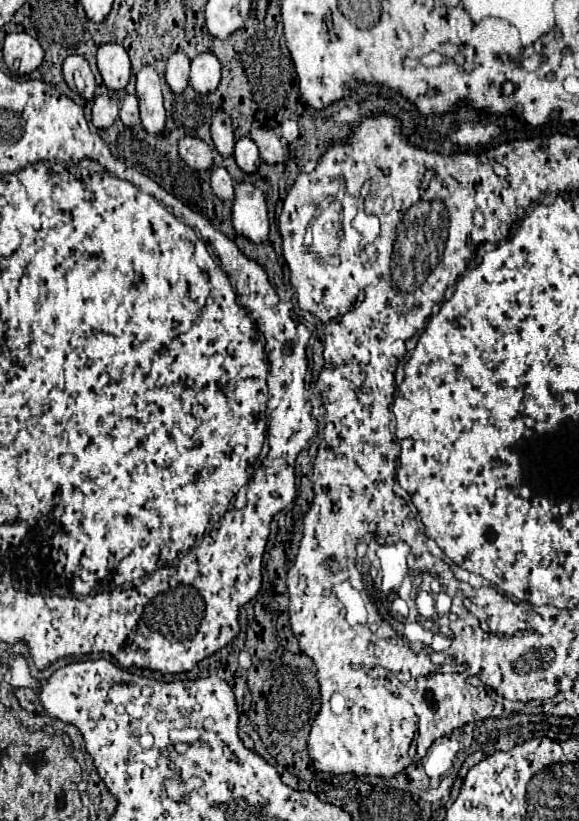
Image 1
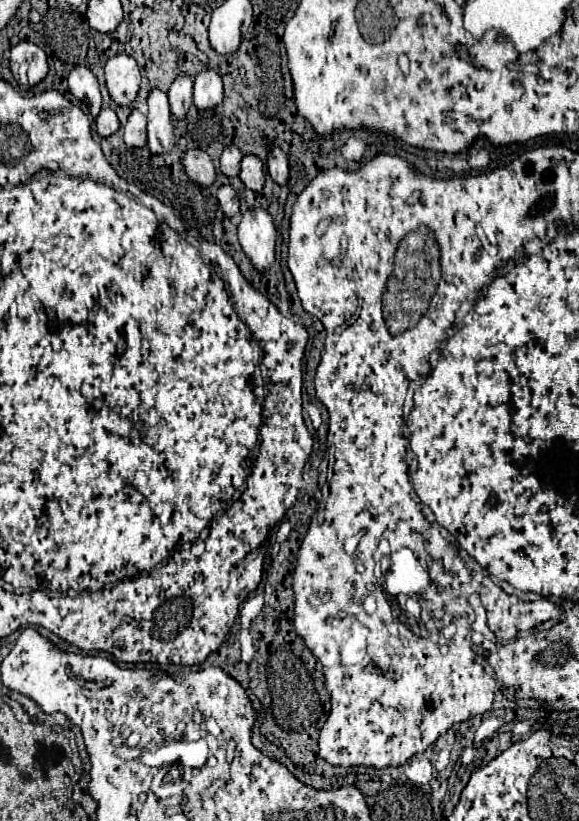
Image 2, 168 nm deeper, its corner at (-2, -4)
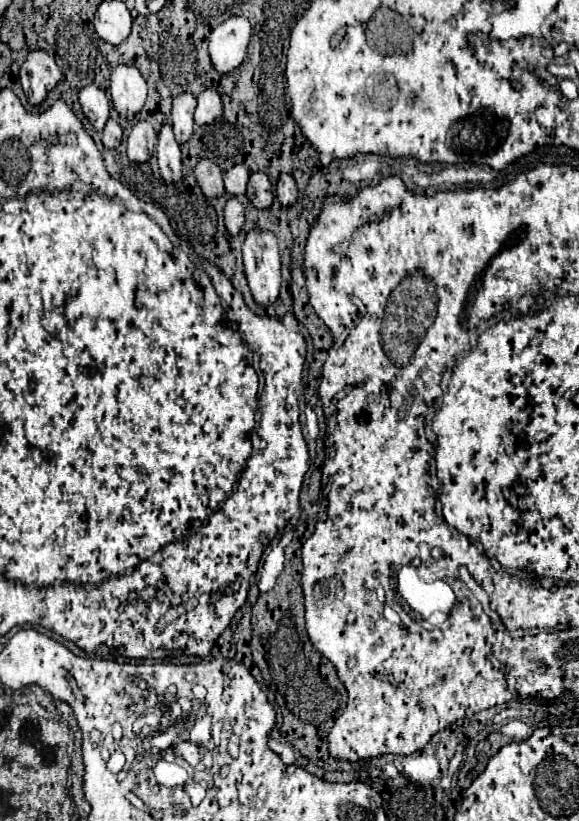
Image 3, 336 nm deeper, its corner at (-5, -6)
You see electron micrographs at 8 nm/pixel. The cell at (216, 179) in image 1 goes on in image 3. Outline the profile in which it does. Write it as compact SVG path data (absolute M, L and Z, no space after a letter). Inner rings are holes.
M230 197L224 207L224 225L230 235L238 235L244 225L244 205L238 197Z

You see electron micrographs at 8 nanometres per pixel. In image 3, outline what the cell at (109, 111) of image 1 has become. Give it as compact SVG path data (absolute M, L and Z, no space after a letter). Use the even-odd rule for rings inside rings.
M108 119L106 127L102 131L102 143L104 143L104 147L114 149L114 147L120 145L120 141L122 141L122 127L120 127L120 123L114 121L114 119Z

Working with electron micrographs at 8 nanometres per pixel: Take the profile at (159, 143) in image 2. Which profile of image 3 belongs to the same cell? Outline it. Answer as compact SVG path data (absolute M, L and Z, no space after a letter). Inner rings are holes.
M168 121L162 123L158 133L158 145L156 145L156 159L160 165L160 175L166 183L176 183L182 179L182 155L180 145L174 139L172 125Z

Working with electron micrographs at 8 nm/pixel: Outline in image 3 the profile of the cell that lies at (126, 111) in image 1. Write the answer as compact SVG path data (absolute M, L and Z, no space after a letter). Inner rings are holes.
M138 121L128 135L128 159L144 163L152 157L156 145L156 131L148 121Z

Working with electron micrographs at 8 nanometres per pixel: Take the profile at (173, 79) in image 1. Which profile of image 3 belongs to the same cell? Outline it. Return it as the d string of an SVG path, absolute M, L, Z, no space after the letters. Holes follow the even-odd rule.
M182 93L174 97L172 105L172 129L176 135L178 143L186 143L194 131L194 107L196 107L196 97L190 93Z

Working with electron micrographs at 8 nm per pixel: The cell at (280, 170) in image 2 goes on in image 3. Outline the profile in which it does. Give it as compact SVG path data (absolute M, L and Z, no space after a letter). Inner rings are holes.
M280 173L280 179L276 183L276 197L282 205L294 205L298 197L298 189L294 183L294 177L290 173Z

